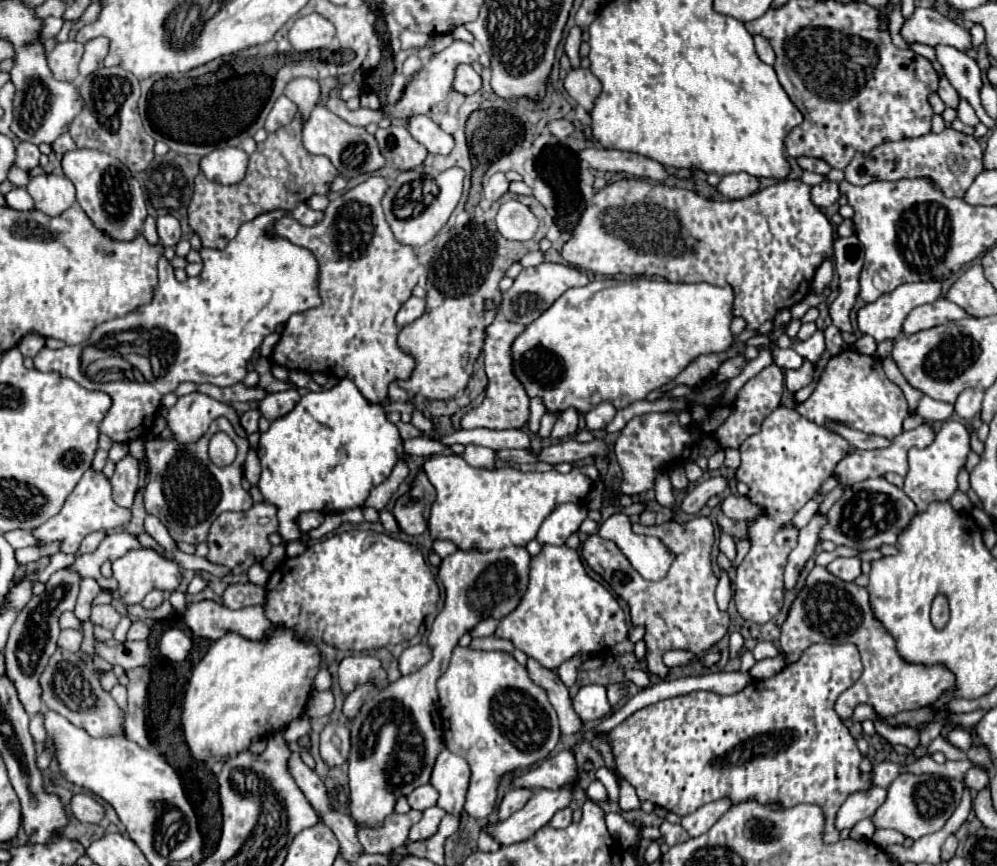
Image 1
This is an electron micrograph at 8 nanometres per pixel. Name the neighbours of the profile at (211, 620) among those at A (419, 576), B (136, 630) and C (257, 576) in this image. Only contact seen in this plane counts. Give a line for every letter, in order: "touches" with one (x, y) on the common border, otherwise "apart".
A: touches (266, 615)
B: apart
C: apart

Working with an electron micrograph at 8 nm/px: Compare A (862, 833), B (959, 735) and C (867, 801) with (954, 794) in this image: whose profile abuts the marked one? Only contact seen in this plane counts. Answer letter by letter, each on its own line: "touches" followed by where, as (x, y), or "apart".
A: touches (873, 822)
B: apart
C: touches (881, 803)

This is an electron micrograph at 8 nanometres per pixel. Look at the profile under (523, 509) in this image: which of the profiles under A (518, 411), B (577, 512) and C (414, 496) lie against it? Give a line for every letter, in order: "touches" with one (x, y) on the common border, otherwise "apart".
A: apart
B: touches (554, 509)
C: touches (433, 501)

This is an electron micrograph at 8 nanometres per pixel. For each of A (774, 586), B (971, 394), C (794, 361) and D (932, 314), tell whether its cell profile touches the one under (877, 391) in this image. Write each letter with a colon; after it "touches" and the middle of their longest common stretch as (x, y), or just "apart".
A: touches (807, 418)
B: apart
C: apart
D: apart

